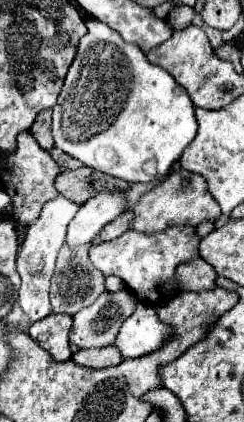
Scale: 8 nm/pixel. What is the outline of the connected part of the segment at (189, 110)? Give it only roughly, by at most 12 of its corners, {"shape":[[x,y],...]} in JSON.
{"shape":[[88,19],[52,109],[64,153],[158,181],[194,105],[138,45]]}

